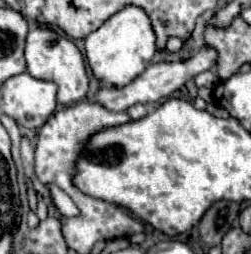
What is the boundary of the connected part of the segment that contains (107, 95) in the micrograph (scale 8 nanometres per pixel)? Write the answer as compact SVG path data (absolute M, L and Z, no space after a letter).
M199 47L189 59L185 61L171 61L171 63L151 63L143 75L139 75L139 79L131 81L127 87L123 89L115 89L115 87L101 87L97 93L97 101L107 107L109 111L127 111L131 105L135 103L155 103L159 99L167 99L171 97L179 87L183 87L189 79L193 79L195 75L203 73L203 71L211 71L217 63L217 51L213 47Z

